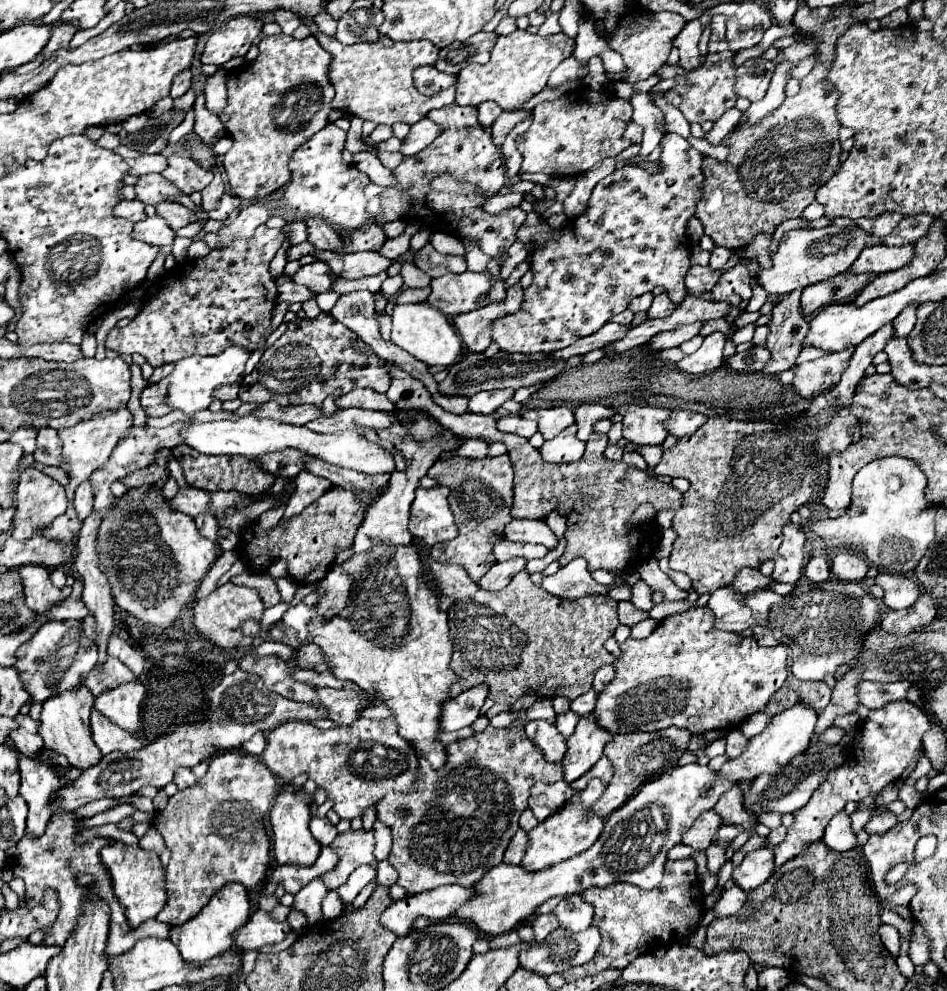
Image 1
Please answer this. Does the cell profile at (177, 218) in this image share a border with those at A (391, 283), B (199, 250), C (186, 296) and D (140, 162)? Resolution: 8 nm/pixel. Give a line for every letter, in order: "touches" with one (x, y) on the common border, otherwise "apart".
A: apart
B: apart
C: apart
D: apart

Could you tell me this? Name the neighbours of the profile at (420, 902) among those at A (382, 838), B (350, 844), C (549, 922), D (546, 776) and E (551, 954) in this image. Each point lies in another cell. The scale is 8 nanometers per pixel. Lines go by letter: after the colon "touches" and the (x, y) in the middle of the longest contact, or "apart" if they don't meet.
A: apart
B: apart
C: apart
D: touches (440, 886)
E: apart

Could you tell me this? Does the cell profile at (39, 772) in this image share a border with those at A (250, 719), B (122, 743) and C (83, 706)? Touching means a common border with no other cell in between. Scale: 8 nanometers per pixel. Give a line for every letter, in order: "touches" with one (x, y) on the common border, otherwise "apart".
A: touches (60, 789)
B: apart
C: touches (65, 758)

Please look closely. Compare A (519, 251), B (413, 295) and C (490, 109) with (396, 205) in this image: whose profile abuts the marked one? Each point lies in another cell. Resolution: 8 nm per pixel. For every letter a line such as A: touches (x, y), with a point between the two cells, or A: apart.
A: touches (499, 272)
B: apart
C: touches (479, 121)

